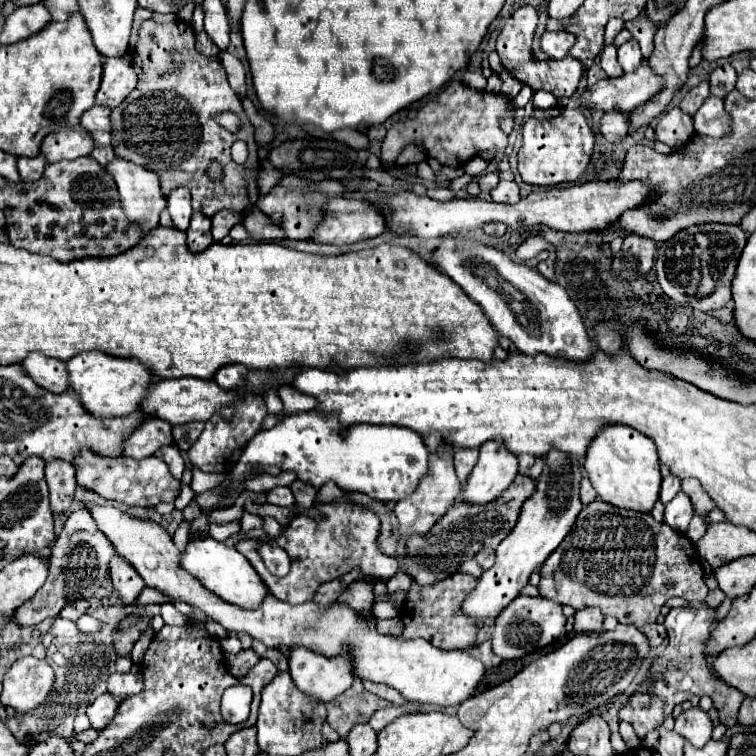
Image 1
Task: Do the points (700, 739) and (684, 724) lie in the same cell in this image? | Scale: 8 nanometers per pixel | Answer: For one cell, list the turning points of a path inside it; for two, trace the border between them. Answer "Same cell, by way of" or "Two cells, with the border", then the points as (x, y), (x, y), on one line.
Same cell, by way of (693, 732)

